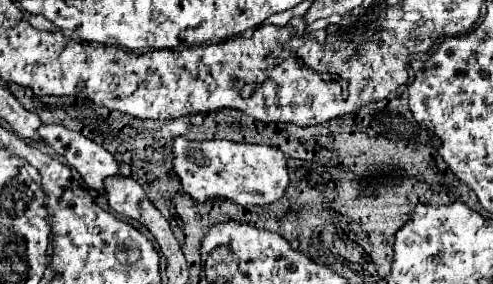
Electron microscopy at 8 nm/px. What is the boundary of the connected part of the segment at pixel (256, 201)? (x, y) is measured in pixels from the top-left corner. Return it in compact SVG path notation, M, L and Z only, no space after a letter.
M176 138L174 172L178 174L184 192L196 202L224 198L238 206L268 206L280 200L288 186L284 154L278 148L264 144L238 144L230 140L190 142L186 138Z

